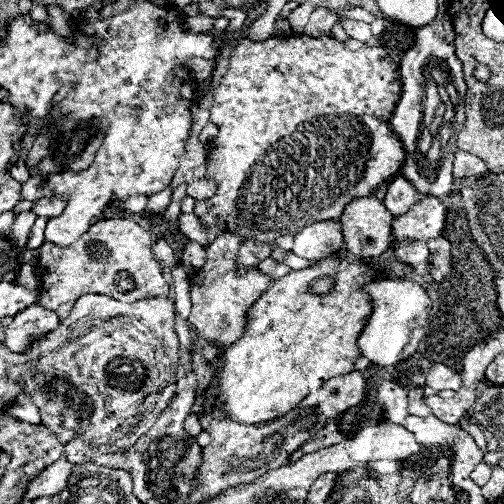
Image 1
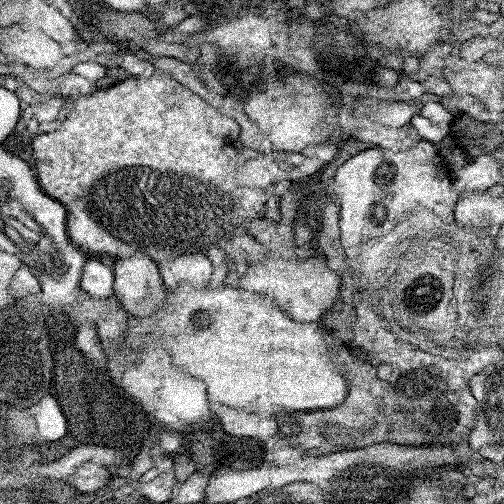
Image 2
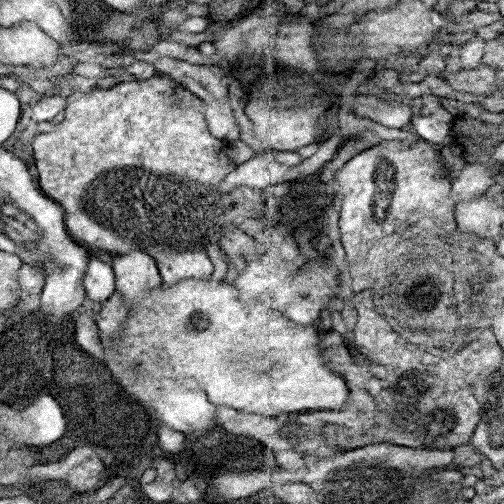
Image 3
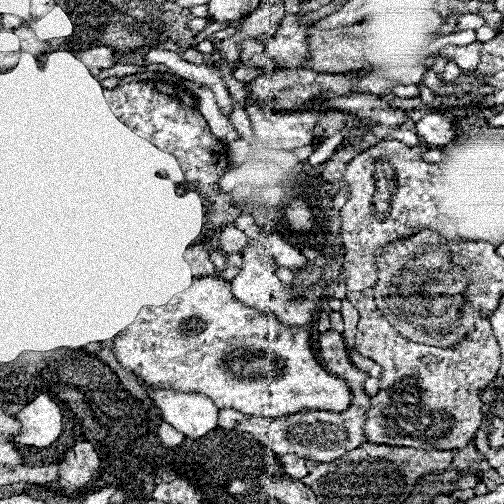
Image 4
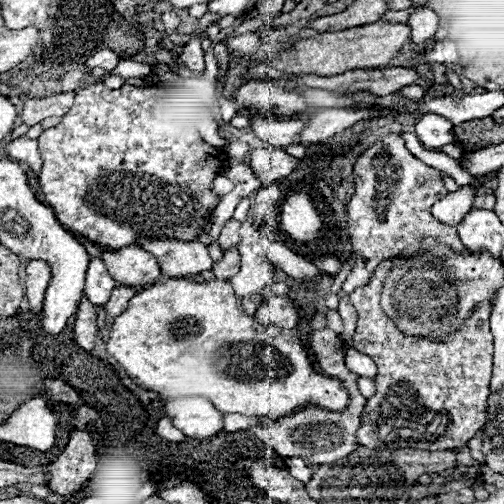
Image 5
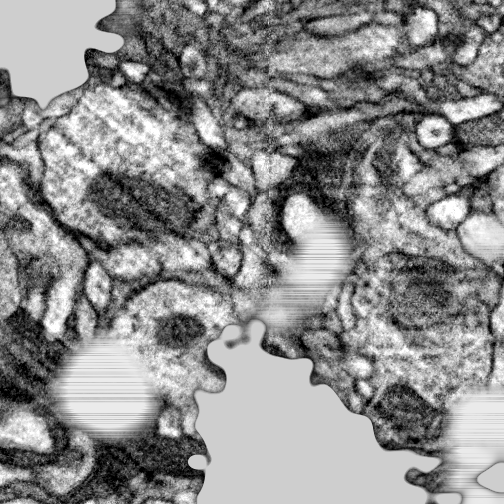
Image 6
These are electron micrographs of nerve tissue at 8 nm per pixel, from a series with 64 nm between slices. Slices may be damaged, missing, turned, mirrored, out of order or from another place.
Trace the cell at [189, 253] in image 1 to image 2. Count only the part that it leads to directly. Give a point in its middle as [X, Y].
[303, 236]

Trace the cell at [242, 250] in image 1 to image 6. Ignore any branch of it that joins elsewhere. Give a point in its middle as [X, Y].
[229, 227]

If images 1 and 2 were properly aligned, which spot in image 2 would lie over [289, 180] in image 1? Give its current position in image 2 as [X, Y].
[183, 209]

